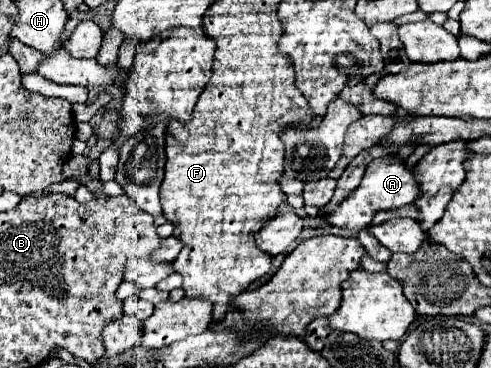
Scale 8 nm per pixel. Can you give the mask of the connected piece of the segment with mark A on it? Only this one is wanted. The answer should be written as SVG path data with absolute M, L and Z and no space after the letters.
M398 157L374 159L374 163L370 163L370 167L366 169L362 183L350 195L346 195L334 211L324 215L324 219L332 227L344 227L350 231L360 231L362 227L368 227L372 223L372 217L376 211L412 205L416 199L418 199L418 183L414 181L412 169L408 169L404 165L404 159L398 159Z

